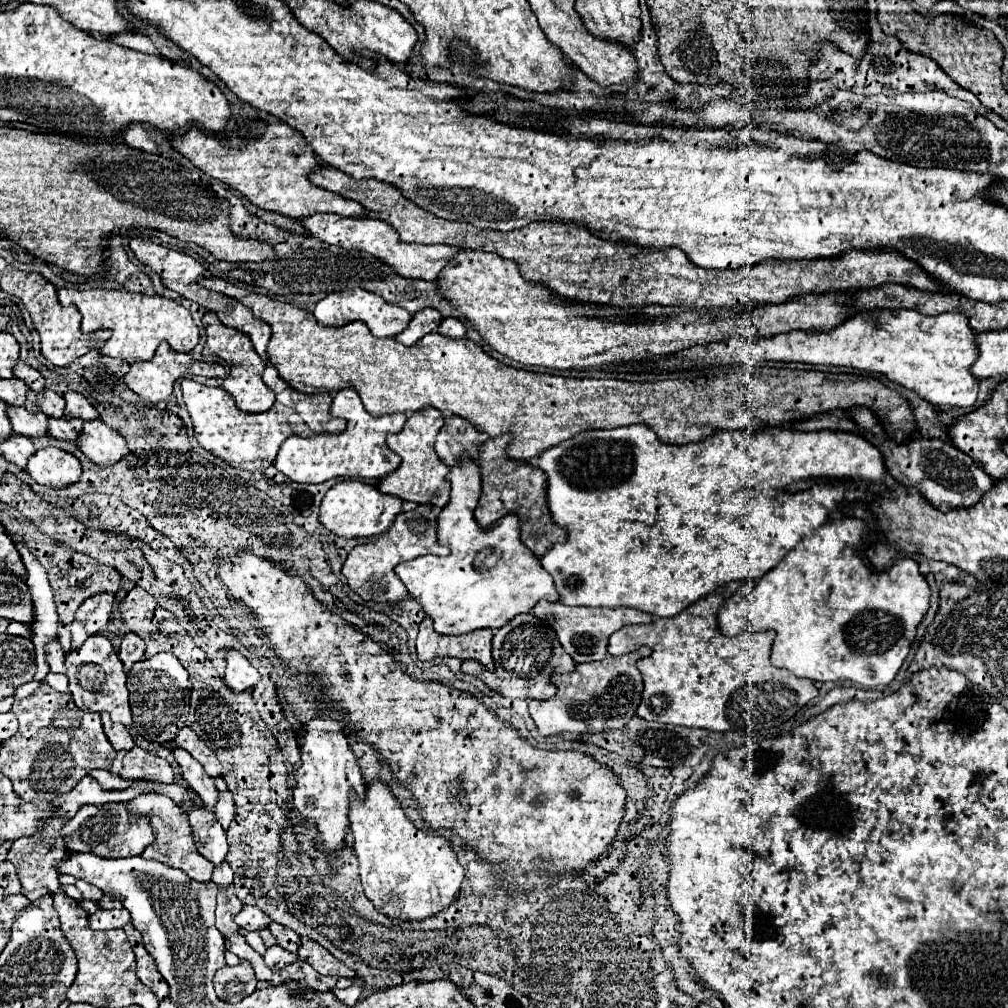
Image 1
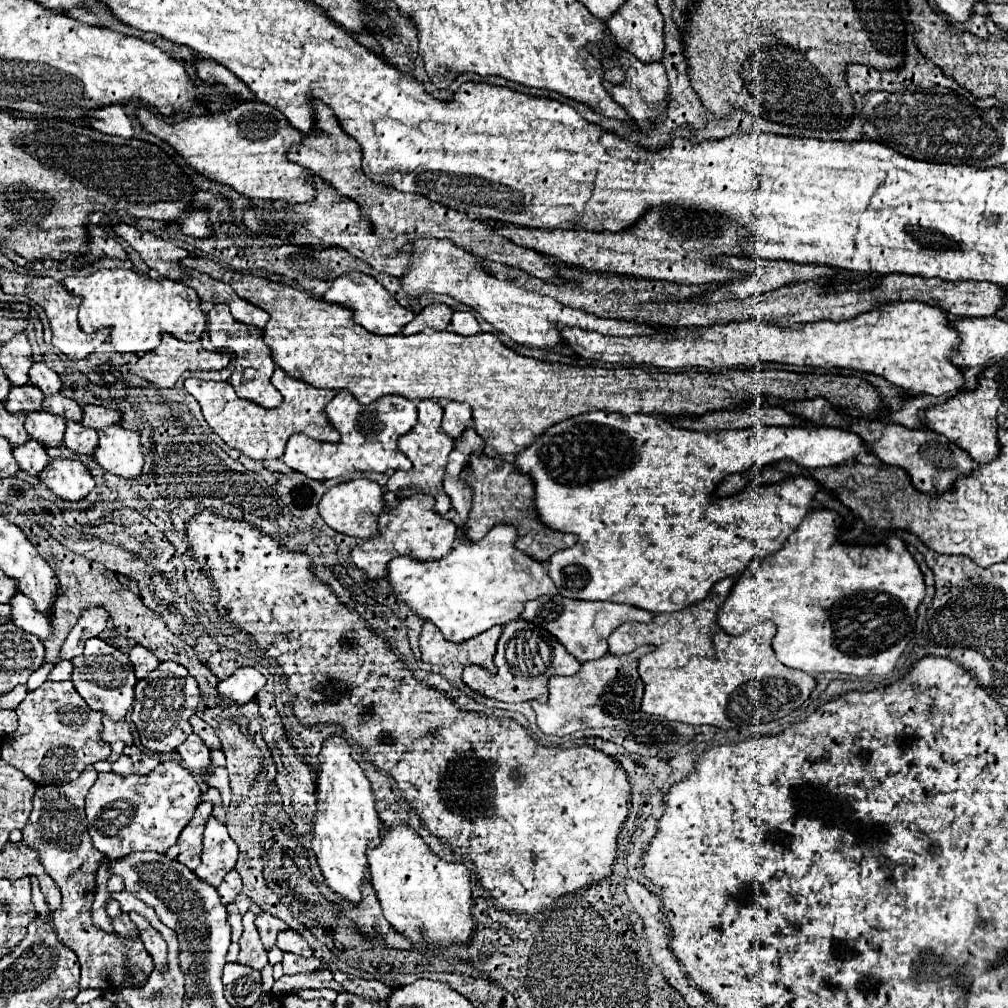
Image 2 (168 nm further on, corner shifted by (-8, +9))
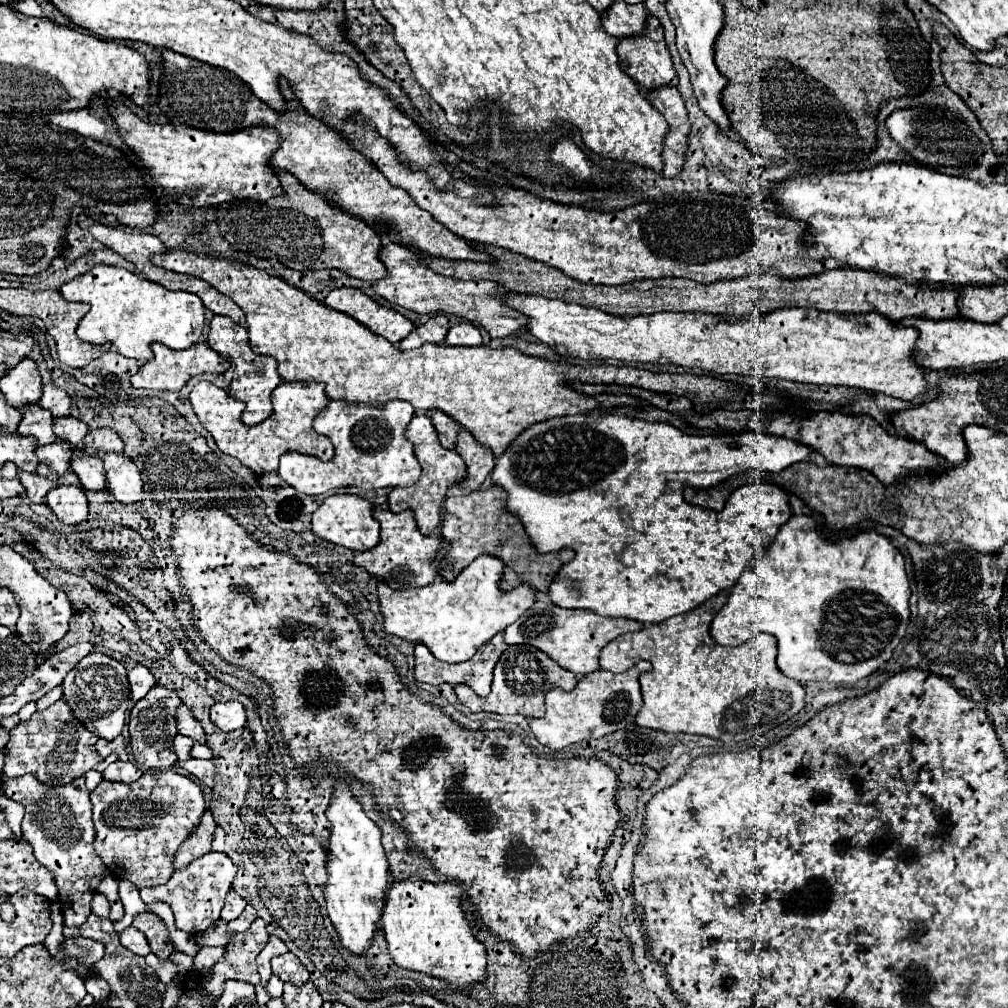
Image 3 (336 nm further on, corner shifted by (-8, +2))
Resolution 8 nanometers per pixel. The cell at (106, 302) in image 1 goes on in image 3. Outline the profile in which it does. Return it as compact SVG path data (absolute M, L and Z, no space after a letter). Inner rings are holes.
M94 265L86 275L64 283L60 293L68 301L86 301L92 305L76 329L82 341L94 345L112 343L120 355L130 359L148 361L152 357L150 343L154 341L170 349L192 347L204 331L204 305L200 297L184 291L168 291L120 267Z

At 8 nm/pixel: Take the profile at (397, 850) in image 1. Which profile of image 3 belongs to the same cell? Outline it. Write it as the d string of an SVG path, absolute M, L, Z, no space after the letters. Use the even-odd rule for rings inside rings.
M422 879L394 881L386 891L382 927L392 961L408 971L426 973L450 983L450 991L468 993L486 979L486 949L474 939L460 909L462 887L456 883L426 883Z

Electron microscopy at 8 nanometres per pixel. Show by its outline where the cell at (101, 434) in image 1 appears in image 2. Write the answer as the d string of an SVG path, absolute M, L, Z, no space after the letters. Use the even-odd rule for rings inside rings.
M112 424L110 428L102 428L98 448L94 450L94 460L108 472L138 478L144 454L140 446L140 434L134 430L126 430L120 424Z

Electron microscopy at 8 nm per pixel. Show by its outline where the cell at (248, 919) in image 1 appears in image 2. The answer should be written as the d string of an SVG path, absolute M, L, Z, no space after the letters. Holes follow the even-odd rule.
M260 912L260 914L256 914L256 926L258 926L260 938L262 938L262 944L264 944L266 950L270 950L270 948L274 946L274 942L276 942L276 934L278 934L280 930L286 930L286 928L288 928L282 920L270 916L268 912Z

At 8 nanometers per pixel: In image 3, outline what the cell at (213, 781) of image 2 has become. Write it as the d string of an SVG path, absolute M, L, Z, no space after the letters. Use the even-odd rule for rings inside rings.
M188 759L188 763L176 763L176 767L186 769L196 781L200 781L206 787L214 785L214 765L212 765L212 761Z

